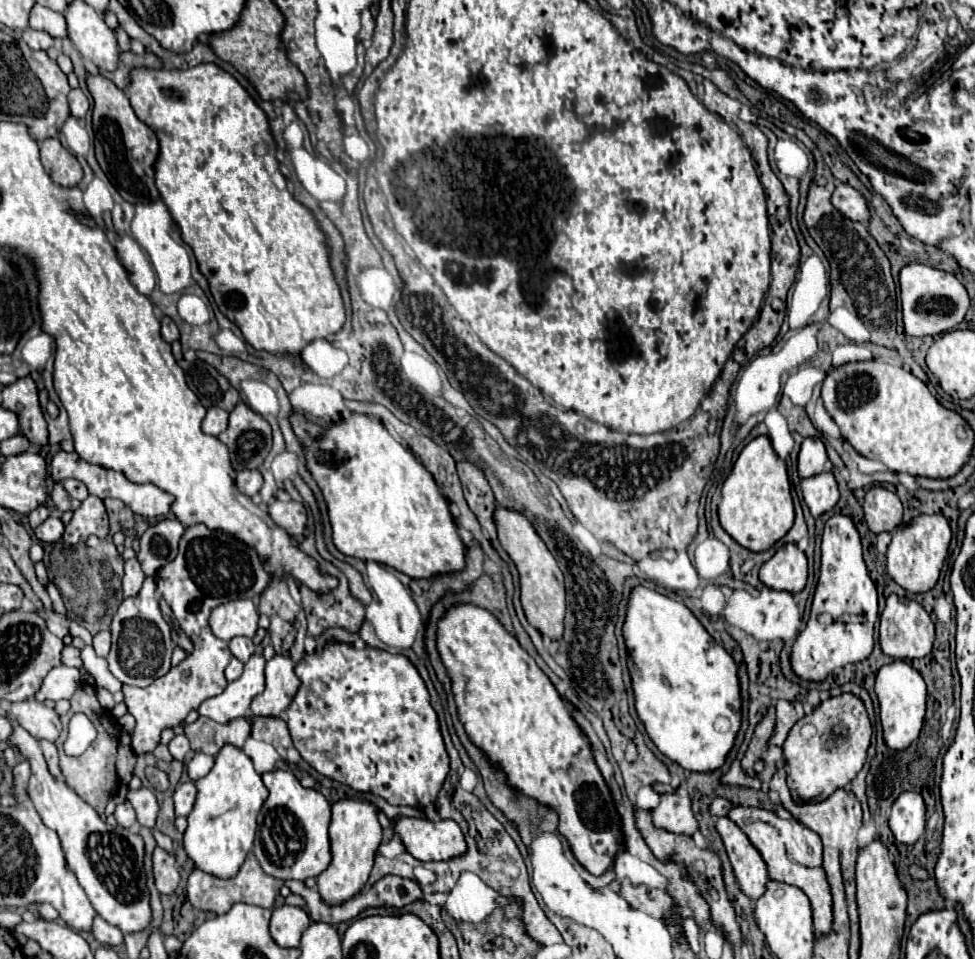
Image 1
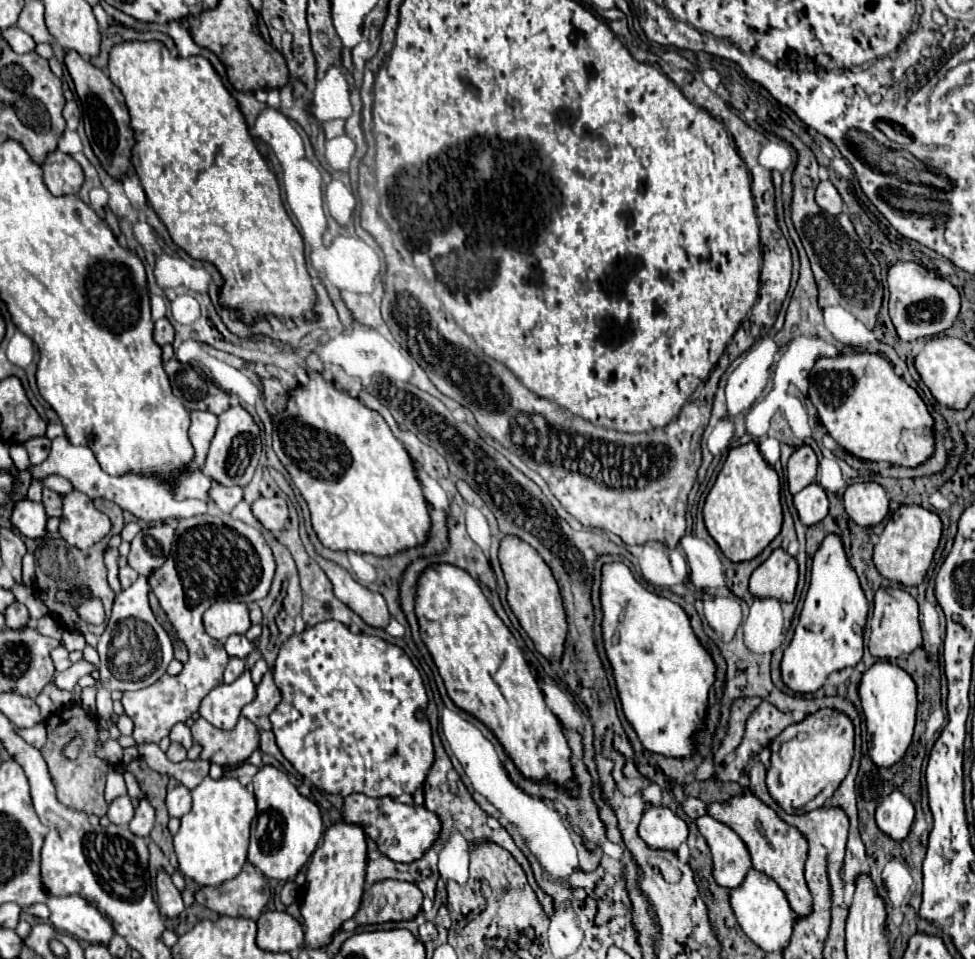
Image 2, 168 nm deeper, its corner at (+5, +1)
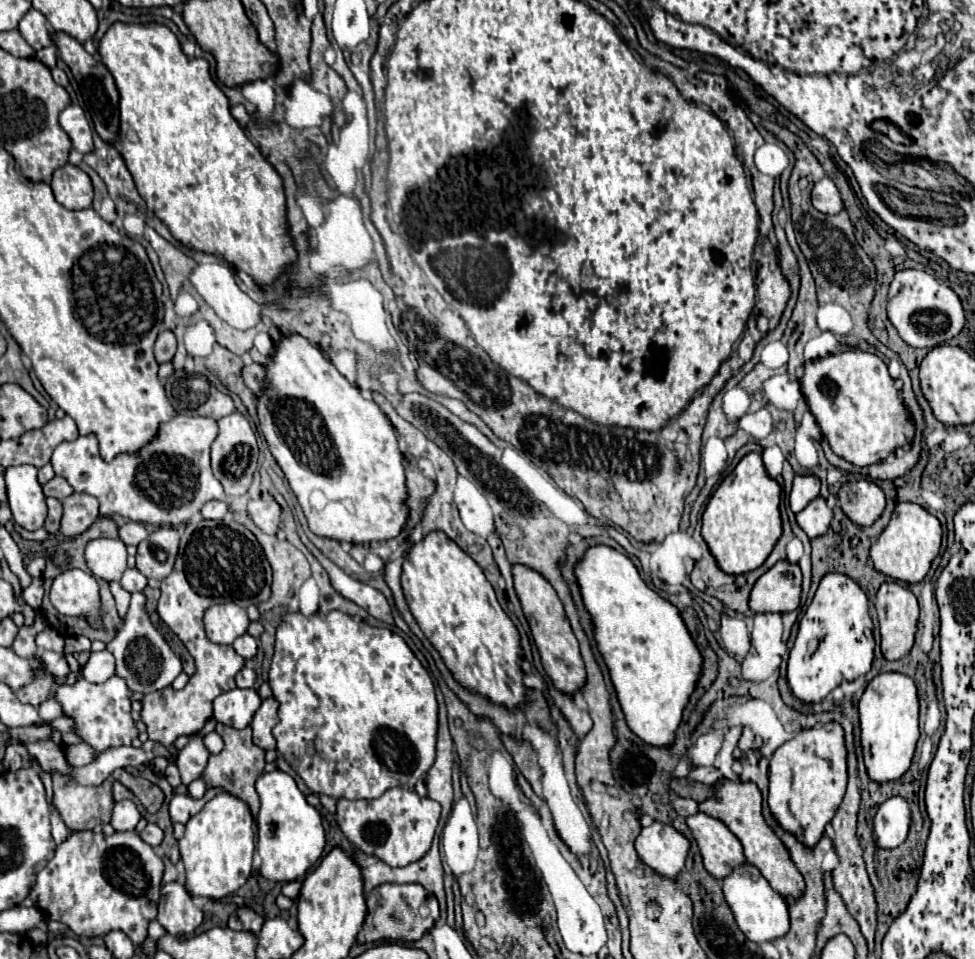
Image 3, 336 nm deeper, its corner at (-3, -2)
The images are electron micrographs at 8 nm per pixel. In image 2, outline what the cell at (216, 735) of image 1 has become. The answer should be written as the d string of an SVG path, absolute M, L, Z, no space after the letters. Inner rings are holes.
M200 717L192 725L192 737L194 743L202 745L200 759L230 769L242 767L260 745L260 733L246 717L240 717L232 731L216 729Z

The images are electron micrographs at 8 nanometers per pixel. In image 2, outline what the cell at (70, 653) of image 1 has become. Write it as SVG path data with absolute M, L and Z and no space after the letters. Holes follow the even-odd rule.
M56 647L54 651L52 651L52 661L54 661L54 667L56 667L56 671L60 673L60 671L64 671L64 669L68 669L72 663L70 663L70 659L68 659L68 651L66 651L66 647Z

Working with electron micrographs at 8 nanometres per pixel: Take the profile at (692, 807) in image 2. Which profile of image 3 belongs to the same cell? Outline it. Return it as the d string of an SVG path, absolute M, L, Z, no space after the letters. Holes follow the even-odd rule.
M676 798L676 800L672 802L672 806L674 806L674 810L676 810L680 816L684 816L684 818L698 814L698 802L694 802L692 798Z

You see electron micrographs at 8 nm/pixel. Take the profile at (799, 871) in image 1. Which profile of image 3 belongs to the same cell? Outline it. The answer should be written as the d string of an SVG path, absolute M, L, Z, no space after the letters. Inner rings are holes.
M722 780L718 784L718 792L714 798L704 800L700 804L700 812L718 818L732 830L732 834L742 842L744 846L744 856L748 864L756 866L762 876L770 882L770 886L780 892L786 900L798 900L804 896L804 876L796 868L790 852L786 850L784 842L778 838L778 834L766 824L762 816L762 794L758 792L756 784L752 782L732 782L732 780Z

